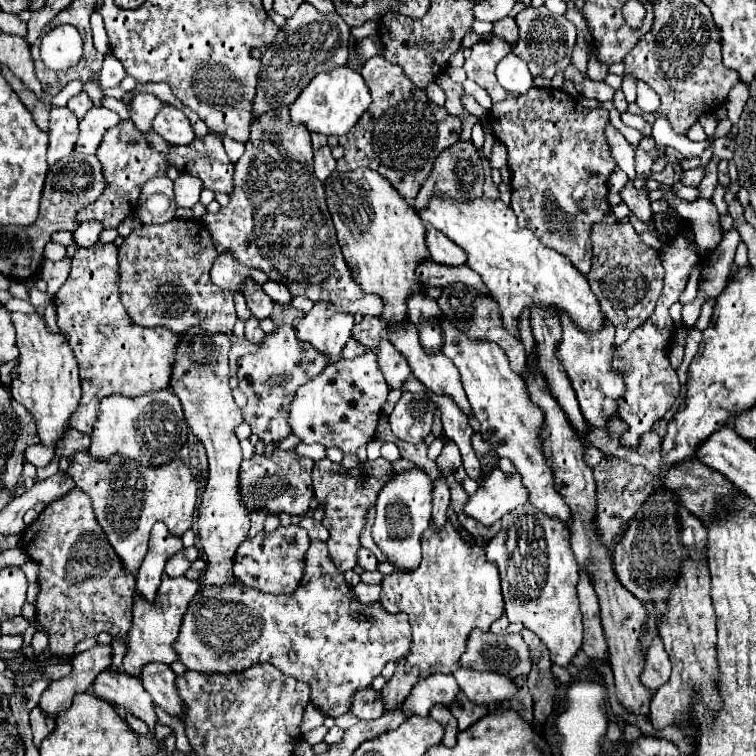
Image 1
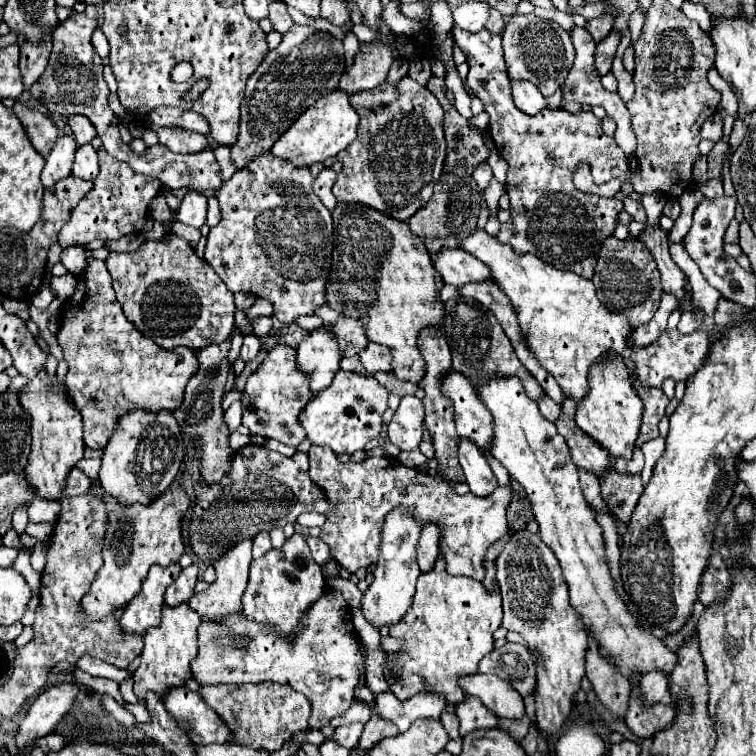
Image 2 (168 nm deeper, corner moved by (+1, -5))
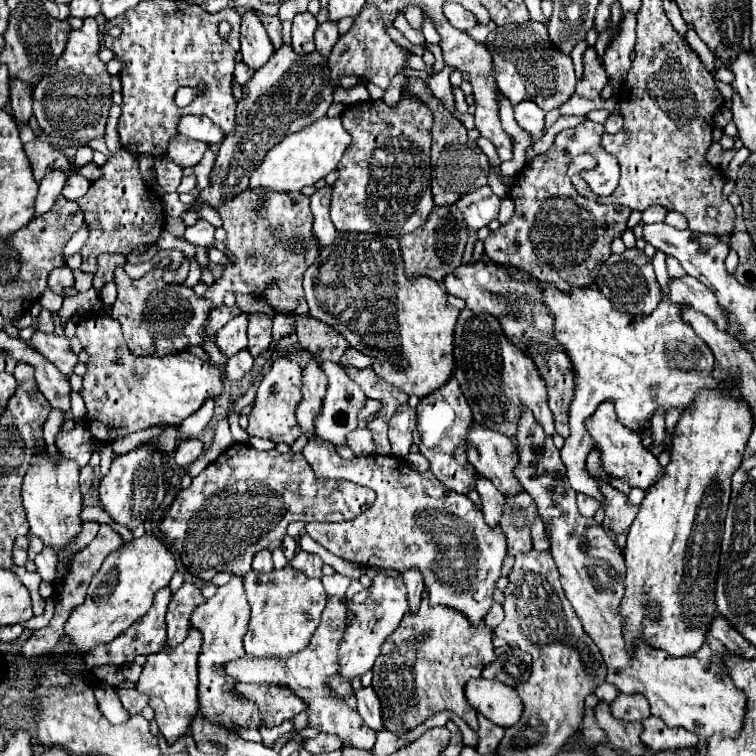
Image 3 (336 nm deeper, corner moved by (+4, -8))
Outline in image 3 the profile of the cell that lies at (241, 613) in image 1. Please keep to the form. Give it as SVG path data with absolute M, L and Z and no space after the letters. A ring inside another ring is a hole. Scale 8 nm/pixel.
M330 596L328 604L322 612L322 620L318 628L312 634L310 644L300 650L298 654L292 654L288 658L252 658L242 656L234 662L224 664L224 672L232 676L236 682L252 682L252 684L276 684L290 688L296 696L300 696L308 706L308 726L318 728L320 732L336 734L344 740L344 744L352 744L358 748L372 748L376 742L376 732L360 720L360 714L356 710L350 710L342 696L338 696L330 686L328 680L340 674L340 662L338 662L338 650L340 642L344 638L344 620L346 620L346 606L340 598Z

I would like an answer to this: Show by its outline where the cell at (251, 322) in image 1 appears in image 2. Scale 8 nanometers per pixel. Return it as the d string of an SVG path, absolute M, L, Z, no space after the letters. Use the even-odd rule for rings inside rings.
M245 335L245 339L243 339L243 347L241 347L241 359L243 359L245 363L247 363L247 361L253 361L253 359L257 357L259 349L261 349L259 339L257 339L255 335Z

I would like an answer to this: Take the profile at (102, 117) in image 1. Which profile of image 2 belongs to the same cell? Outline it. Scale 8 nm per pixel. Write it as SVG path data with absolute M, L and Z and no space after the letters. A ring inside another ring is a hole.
M83 145L75 153L75 163L71 175L83 179L83 181L93 181L99 175L99 163L97 163L97 151L91 145Z

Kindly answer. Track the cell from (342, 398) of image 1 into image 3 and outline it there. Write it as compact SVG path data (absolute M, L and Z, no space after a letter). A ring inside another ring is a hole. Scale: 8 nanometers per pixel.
M322 362L322 370L328 376L328 392L324 396L322 410L314 422L314 434L326 442L332 442L334 446L346 446L346 436L348 432L358 428L358 412L366 404L366 394L362 388L348 378L342 366L332 364L332 362Z

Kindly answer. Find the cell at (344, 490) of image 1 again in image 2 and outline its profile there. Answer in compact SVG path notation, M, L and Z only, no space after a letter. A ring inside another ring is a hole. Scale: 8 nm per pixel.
M311 445L309 449L309 477L327 493L333 503L337 503L335 511L327 515L327 521L321 527L321 539L329 545L331 557L349 573L355 573L359 567L369 567L377 561L379 531L383 529L385 515L399 505L411 509L411 515L421 527L427 523L439 525L439 555L443 555L447 573L451 575L483 581L487 549L509 533L505 511L511 503L511 491L507 487L499 487L489 497L475 497L473 493L457 495L449 481L413 467L405 467L395 457L383 455L367 457L361 463L341 463L331 449L317 445Z

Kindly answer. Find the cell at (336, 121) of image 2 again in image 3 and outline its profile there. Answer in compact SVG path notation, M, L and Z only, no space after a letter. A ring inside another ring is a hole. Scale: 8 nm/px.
M324 116L312 122L310 126L286 136L280 144L276 144L272 152L268 152L264 162L252 172L250 188L276 188L278 192L302 190L304 186L316 184L330 170L334 170L348 146L350 134L344 130L340 116Z

